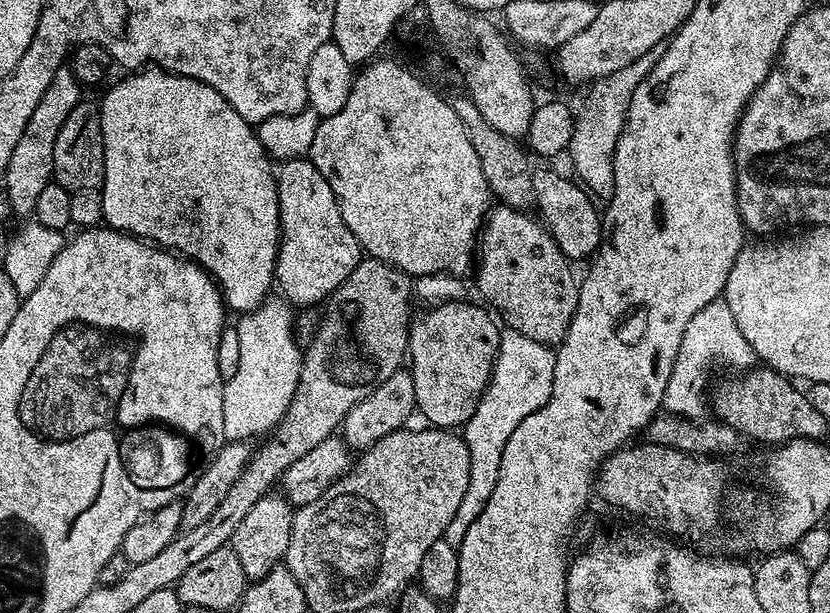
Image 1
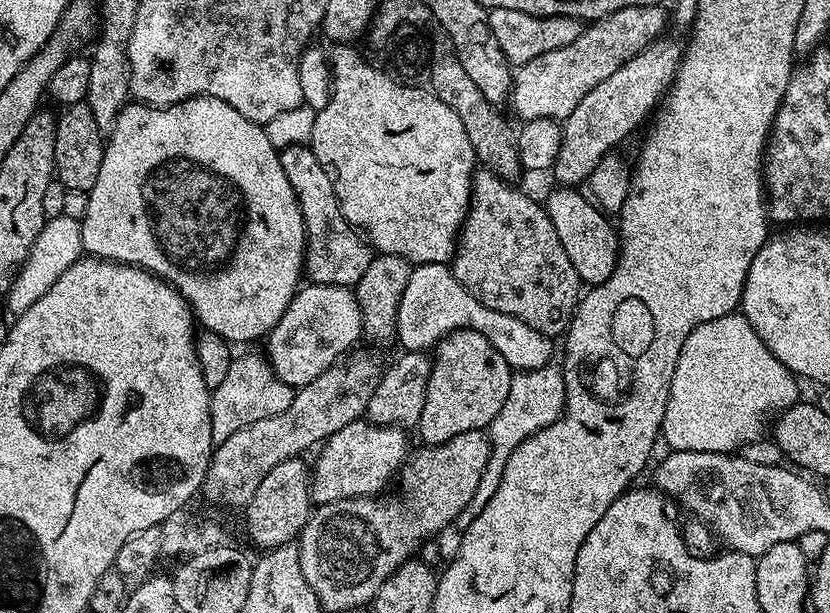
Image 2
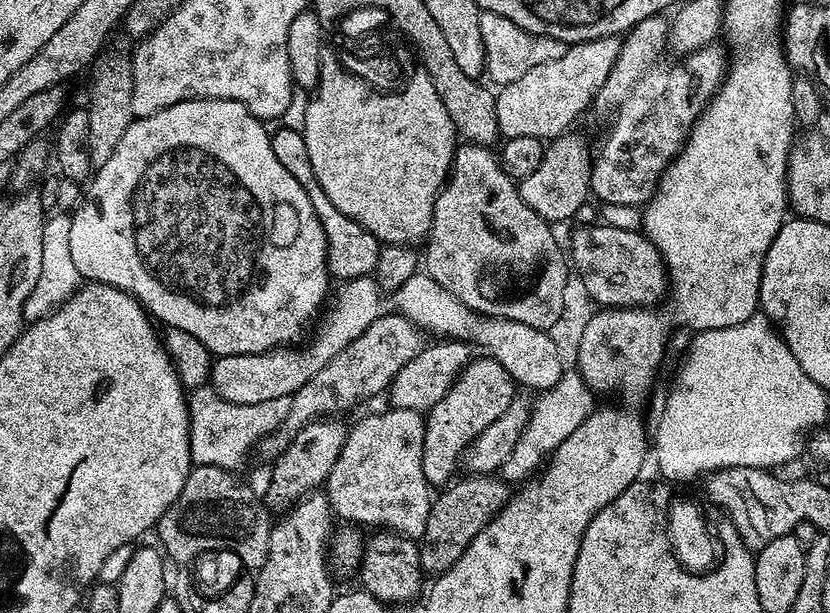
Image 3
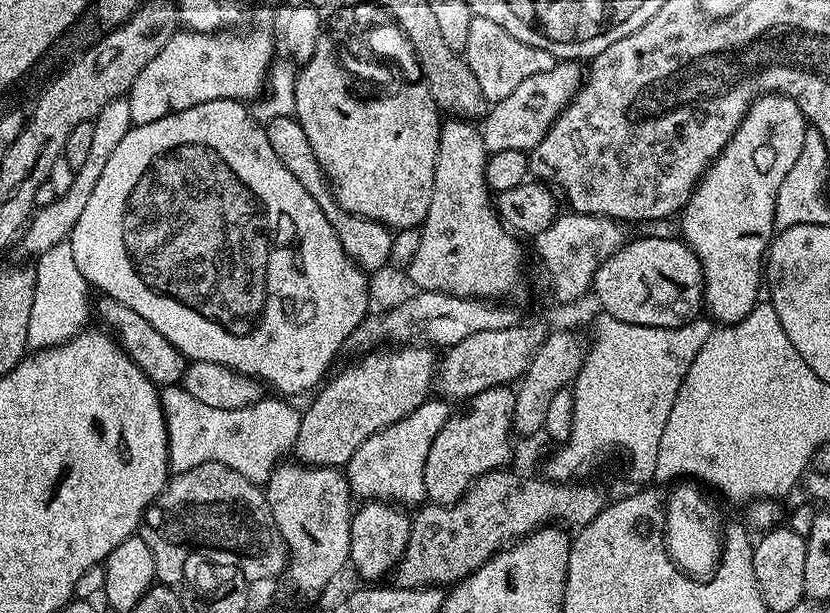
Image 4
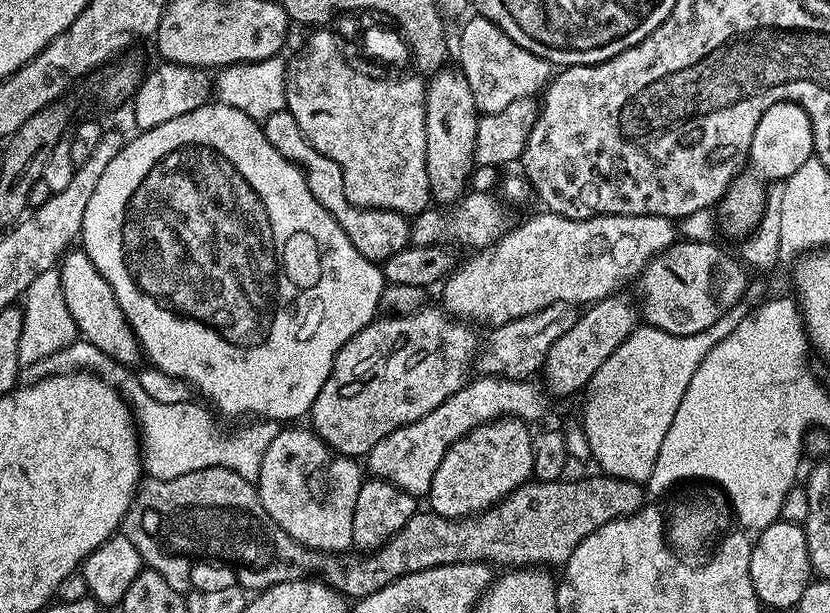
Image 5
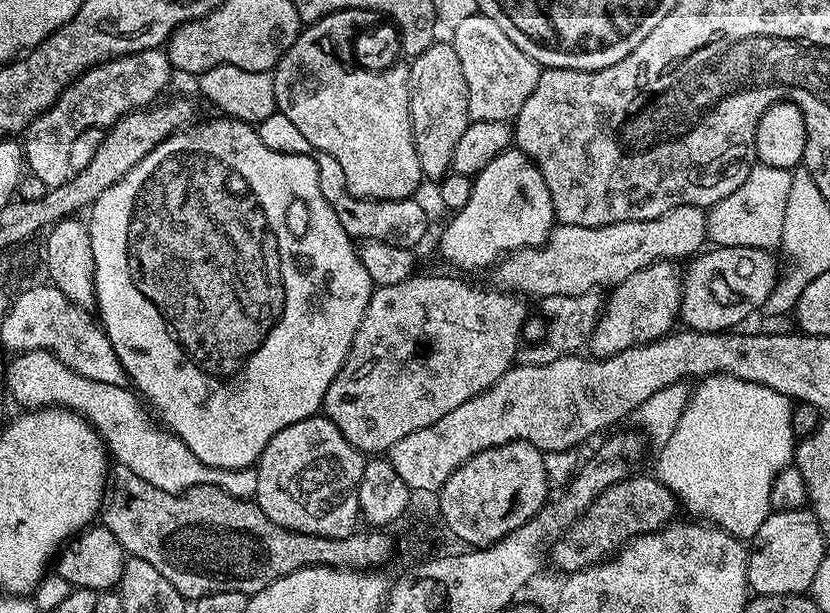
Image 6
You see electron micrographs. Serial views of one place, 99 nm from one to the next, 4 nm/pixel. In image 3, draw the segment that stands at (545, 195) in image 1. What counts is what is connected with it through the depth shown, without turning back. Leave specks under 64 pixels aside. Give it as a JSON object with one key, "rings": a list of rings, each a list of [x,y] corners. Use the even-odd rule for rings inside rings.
{"rings":[[[597,222],[597,224],[584,224],[581,228],[576,228],[572,232],[572,252],[570,248],[570,264],[574,269],[574,276],[580,279],[582,287],[588,291],[588,296],[592,300],[597,300],[597,305],[605,306],[607,308],[630,308],[633,306],[648,306],[656,300],[660,295],[665,295],[666,292],[666,269],[664,267],[664,260],[660,256],[659,250],[654,247],[648,240],[647,236],[644,235],[643,231],[637,230],[631,232],[630,230],[618,230],[618,226],[610,226],[603,222]]]}

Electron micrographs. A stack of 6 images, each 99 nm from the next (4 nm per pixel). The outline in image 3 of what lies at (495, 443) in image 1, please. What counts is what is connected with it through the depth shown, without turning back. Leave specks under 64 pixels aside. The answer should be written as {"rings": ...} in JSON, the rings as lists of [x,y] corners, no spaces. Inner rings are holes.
{"rings":[[[564,370],[553,388],[541,391],[536,396],[538,398],[531,405],[524,421],[524,429],[520,431],[518,442],[514,442],[510,456],[500,467],[499,475],[505,481],[522,482],[531,477],[551,457],[557,446],[566,442],[566,438],[570,438],[570,434],[574,434],[574,430],[578,430],[578,426],[582,426],[582,422],[594,410],[592,389],[584,383],[579,371],[571,371]]]}

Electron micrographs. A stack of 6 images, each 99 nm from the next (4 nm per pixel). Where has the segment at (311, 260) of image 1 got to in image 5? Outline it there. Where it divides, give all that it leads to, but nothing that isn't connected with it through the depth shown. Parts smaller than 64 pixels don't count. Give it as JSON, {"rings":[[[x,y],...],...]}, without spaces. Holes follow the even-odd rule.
{"rings":[[[287,110],[270,114],[270,118],[262,122],[262,127],[266,134],[266,142],[270,142],[270,146],[274,146],[278,154],[282,154],[282,158],[292,160],[299,168],[304,169],[306,186],[310,186],[310,194],[314,194],[318,206],[322,206],[322,210],[326,210],[326,214],[330,214],[330,218],[334,218],[334,222],[342,226],[346,238],[350,238],[354,250],[358,250],[362,258],[383,262],[409,247],[409,217],[394,210],[359,208],[350,203],[346,198],[346,186],[342,182],[342,166],[338,166],[334,158],[326,158],[326,154],[310,146],[310,142],[302,134],[302,126],[298,126],[297,120],[294,119],[294,114],[290,114]]]}

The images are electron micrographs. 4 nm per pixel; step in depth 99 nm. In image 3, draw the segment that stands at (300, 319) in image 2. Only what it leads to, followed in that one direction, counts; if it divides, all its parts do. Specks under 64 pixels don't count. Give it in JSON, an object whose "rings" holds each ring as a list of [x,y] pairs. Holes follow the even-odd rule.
{"rings":[[[360,276],[345,281],[335,298],[317,321],[316,336],[306,348],[294,350],[290,346],[281,346],[259,352],[256,355],[228,355],[217,357],[212,364],[210,386],[223,400],[238,405],[258,405],[266,401],[286,400],[294,396],[322,367],[331,362],[338,353],[354,342],[370,323],[382,314],[380,296],[382,289],[375,277]]]}

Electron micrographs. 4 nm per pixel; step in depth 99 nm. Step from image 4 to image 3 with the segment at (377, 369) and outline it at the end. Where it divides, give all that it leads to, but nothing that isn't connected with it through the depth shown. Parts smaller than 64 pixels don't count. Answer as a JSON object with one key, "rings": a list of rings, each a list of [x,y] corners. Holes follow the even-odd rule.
{"rings":[[[321,418],[307,424],[286,446],[286,450],[275,457],[272,477],[268,480],[266,503],[269,509],[287,510],[298,500],[315,493],[316,488],[327,481],[330,470],[348,437],[349,425],[340,418]]]}

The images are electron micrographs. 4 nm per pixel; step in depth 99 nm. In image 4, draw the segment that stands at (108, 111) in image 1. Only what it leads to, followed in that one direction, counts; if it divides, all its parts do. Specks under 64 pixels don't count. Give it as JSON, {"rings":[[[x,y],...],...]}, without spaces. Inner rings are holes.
{"rings":[[[239,100],[202,102],[198,106],[190,106],[190,110],[158,118],[158,122],[132,127],[126,138],[118,142],[114,154],[110,154],[102,170],[102,178],[98,178],[98,186],[94,186],[94,191],[90,193],[82,210],[82,218],[78,218],[74,226],[70,243],[74,266],[78,266],[82,278],[95,291],[97,288],[97,293],[130,306],[134,314],[142,314],[142,318],[146,318],[146,322],[150,322],[150,326],[154,326],[154,330],[158,330],[158,334],[162,334],[170,346],[183,354],[185,361],[218,363],[265,385],[268,383],[288,396],[296,396],[299,392],[311,393],[329,375],[328,367],[332,359],[339,354],[340,347],[343,349],[347,345],[350,334],[370,312],[369,277],[348,257],[346,250],[342,250],[342,242],[338,242],[334,226],[330,226],[326,214],[322,214],[322,206],[318,206],[314,197],[306,194],[302,182],[298,182],[298,178],[286,170],[278,154],[274,154],[270,147],[261,121],[254,119],[251,111]]]}

